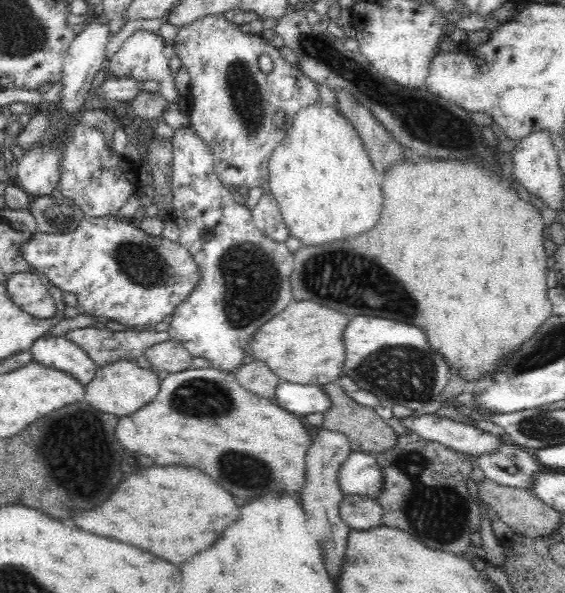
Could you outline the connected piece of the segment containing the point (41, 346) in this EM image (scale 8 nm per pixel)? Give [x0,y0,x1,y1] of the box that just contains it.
[30,337,98,386]

